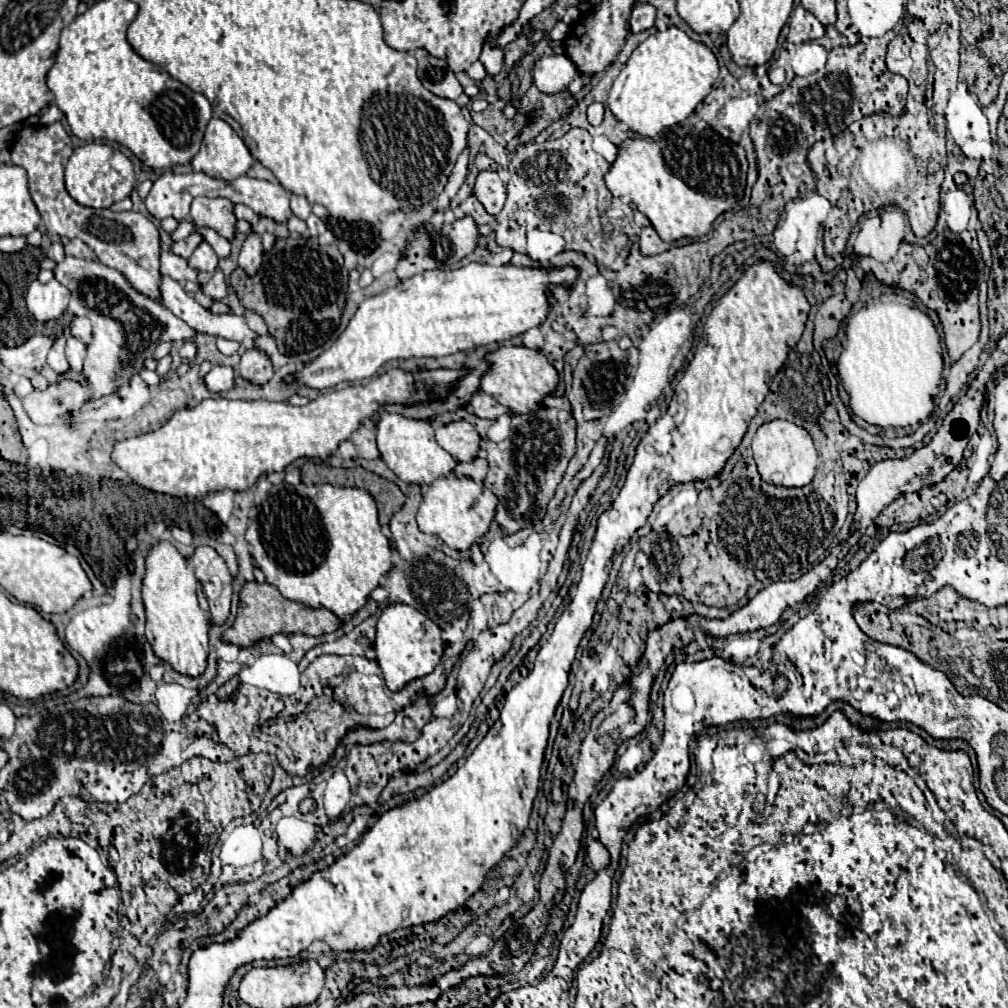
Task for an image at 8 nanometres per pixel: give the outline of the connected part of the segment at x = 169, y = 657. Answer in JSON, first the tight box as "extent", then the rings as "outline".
{"extent":[144,542,210,676],"outline":[[[160,542],[150,548],[144,576],[144,606],[146,606],[146,638],[154,654],[168,662],[184,676],[200,676],[208,660],[208,628],[210,618],[202,612],[196,598],[198,580],[188,562],[170,542]]]}

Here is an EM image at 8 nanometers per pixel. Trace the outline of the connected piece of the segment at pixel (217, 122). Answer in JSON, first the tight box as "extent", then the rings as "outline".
{"extent":[192,116,254,180],"outline":[[[214,116],[206,128],[202,150],[192,160],[192,168],[212,178],[236,180],[244,176],[254,162],[242,138],[224,120]]]}

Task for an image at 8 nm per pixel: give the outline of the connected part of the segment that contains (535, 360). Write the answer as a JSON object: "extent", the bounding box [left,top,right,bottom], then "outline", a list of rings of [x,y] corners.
{"extent":[482,346,558,414],"outline":[[[502,346],[488,354],[488,362],[492,364],[492,370],[482,378],[482,392],[510,408],[512,414],[534,414],[542,406],[544,398],[558,386],[556,368],[538,350],[530,350],[526,346]]]}

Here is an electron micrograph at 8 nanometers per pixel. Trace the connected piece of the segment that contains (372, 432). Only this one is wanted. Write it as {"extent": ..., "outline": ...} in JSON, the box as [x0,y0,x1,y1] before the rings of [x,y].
{"extent":[352,420,380,460],"outline":[[[366,420],[354,434],[352,434],[352,444],[356,446],[356,452],[360,458],[366,460],[374,460],[380,456],[378,448],[376,448],[376,428],[372,420]]]}

